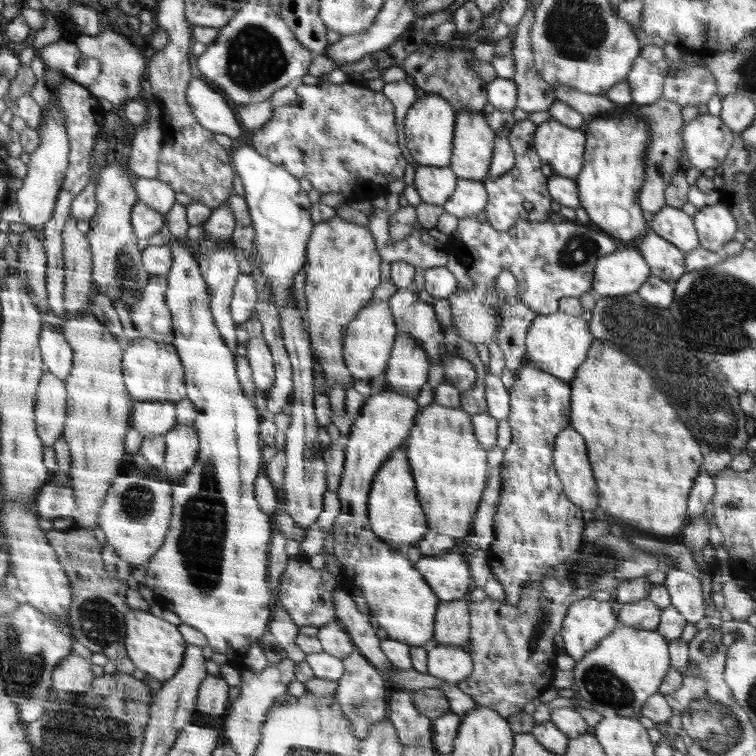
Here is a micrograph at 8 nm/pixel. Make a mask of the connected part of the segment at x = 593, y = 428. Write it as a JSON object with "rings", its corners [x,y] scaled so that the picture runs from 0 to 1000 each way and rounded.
{"rings":[[[795,450],[783,455],[783,466],[778,466],[775,479],[766,487],[761,500],[754,503],[755,563],[767,566],[767,571],[772,571],[772,582],[778,582],[778,603],[783,603],[788,635],[794,635],[794,672],[810,683],[836,690],[849,701],[886,710],[899,704],[905,690],[911,688],[907,685],[907,664],[910,653],[914,653],[913,646],[925,628],[931,593],[926,593],[921,571],[915,571],[910,561],[907,566],[892,563],[894,550],[899,553],[899,540],[894,540],[889,529],[884,529],[886,534],[881,532],[884,519],[862,519],[865,505],[849,487],[824,462],[812,455]]]}

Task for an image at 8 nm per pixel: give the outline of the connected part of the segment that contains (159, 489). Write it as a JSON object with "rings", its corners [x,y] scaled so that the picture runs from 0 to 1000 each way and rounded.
{"rings":[[[172,620],[148,635],[143,646],[142,659],[136,663],[135,673],[130,681],[131,697],[140,708],[142,717],[147,720],[153,733],[173,749],[193,747],[204,738],[206,729],[217,720],[220,705],[226,690],[229,672],[228,640],[218,631],[196,630],[188,624]]]}

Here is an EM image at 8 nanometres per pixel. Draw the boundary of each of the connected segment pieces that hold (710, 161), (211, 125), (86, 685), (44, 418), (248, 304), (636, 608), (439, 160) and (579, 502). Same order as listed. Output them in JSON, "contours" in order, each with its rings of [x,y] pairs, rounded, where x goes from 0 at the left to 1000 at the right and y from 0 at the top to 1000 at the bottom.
{"contours":[[[[926,151],[905,165],[905,196],[915,221],[926,226],[954,220],[971,193],[974,175],[951,153]]],[[[257,102],[249,110],[245,127],[254,152],[272,172],[299,177],[308,185],[317,180],[317,167],[307,143],[270,108],[270,103]]],[[[98,862],[85,872],[71,888],[71,907],[69,909],[66,929],[70,929],[77,915],[108,915],[119,911],[126,898],[119,884],[122,876]]],[[[65,492],[58,496],[52,511],[52,526],[48,538],[53,578],[60,589],[73,591],[89,569],[91,541],[91,516],[89,504]]],[[[331,362],[315,364],[306,394],[306,417],[312,429],[321,429],[333,415],[337,415],[340,386],[336,369]]],[[[858,791],[847,792],[824,800],[819,816],[824,828],[868,833],[873,823],[876,823],[876,806]]],[[[563,124],[553,130],[534,156],[533,172],[540,201],[553,220],[587,222],[597,216],[601,204],[602,163],[606,155],[601,143],[586,128]]],[[[746,566],[746,571],[738,571],[734,593],[734,624],[753,661],[772,676],[786,676],[791,672],[788,635],[780,622],[770,577],[757,566]]]]}

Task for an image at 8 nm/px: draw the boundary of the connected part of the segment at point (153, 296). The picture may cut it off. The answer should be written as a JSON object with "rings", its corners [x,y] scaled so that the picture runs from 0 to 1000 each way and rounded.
{"rings":[[[198,364],[198,373],[185,396],[175,401],[171,415],[184,447],[217,450],[222,455],[231,448],[226,409],[220,405],[220,381],[220,368],[214,368],[214,364]]]}

